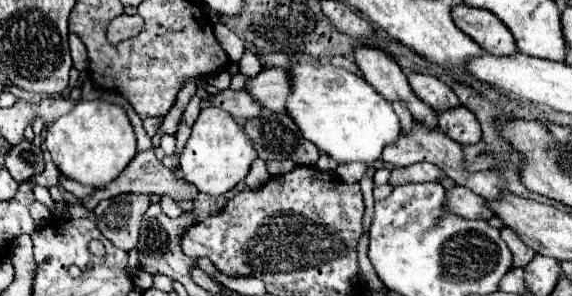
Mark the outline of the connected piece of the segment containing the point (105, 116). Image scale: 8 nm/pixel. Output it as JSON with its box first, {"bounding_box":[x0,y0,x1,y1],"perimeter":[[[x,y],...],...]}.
{"bounding_box":[45,100,137,188],"perimeter":[[[81,100],[69,114],[53,122],[45,144],[53,162],[65,176],[91,188],[113,182],[137,154],[133,126],[125,110],[105,100]]]}

